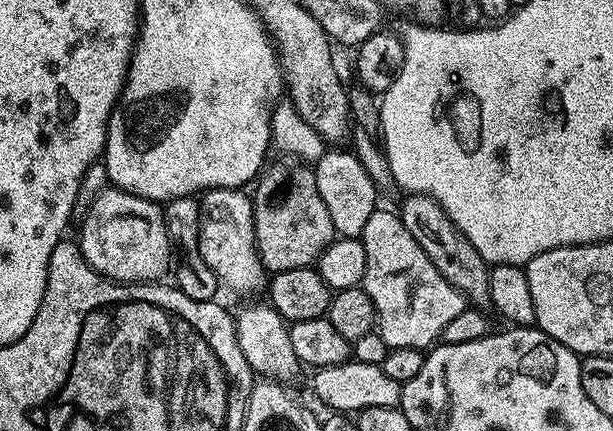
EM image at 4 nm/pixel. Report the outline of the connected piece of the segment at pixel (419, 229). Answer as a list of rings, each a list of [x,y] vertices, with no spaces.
[[[412,193],[406,194],[404,198],[400,200],[399,216],[403,225],[407,225],[407,233],[411,233],[415,241],[419,241],[419,246],[423,248],[423,253],[427,253],[427,257],[431,257],[435,269],[439,269],[439,273],[443,273],[443,277],[447,277],[447,281],[451,281],[451,285],[455,285],[455,289],[459,289],[472,306],[478,309],[488,308],[490,264],[479,257],[475,245],[471,245],[471,241],[463,237],[459,225],[455,225],[455,221],[447,217],[439,201],[435,201],[430,195]]]

